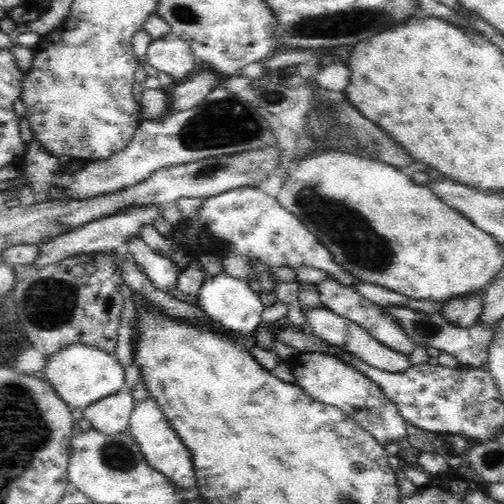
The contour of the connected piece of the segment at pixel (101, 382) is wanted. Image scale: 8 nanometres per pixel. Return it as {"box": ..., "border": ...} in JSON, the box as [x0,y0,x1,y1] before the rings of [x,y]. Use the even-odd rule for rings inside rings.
{"box":[43,344,126,411],"border":[[[71,344],[47,357],[43,379],[56,391],[71,411],[86,408],[97,400],[110,396],[126,388],[124,367],[115,354],[89,347],[84,344]]]}

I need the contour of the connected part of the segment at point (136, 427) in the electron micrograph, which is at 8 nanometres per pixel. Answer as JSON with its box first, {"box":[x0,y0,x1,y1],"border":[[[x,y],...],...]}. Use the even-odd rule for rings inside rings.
{"box":[128,396,196,491],"border":[[[153,396],[136,402],[130,415],[128,432],[138,443],[148,465],[172,480],[178,491],[185,491],[196,486],[196,474],[190,451],[177,436]]]}

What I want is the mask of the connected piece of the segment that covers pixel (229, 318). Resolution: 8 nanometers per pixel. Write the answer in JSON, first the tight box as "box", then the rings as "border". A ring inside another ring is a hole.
{"box":[197,273,264,344],"border":[[[226,273],[218,276],[206,275],[204,282],[197,293],[198,306],[204,310],[209,317],[220,323],[225,328],[237,332],[246,342],[254,344],[252,332],[262,322],[262,310],[264,303],[261,301],[260,294],[252,290],[248,282],[228,276]]]}

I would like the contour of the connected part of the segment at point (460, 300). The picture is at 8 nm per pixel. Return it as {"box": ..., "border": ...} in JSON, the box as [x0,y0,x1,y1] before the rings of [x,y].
{"box":[440,291,484,327],"border":[[[484,291],[451,298],[440,308],[440,315],[458,327],[469,327],[478,321],[484,304]]]}

